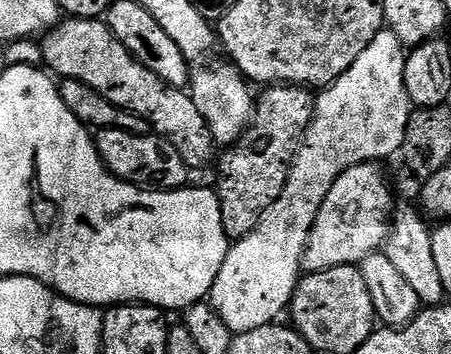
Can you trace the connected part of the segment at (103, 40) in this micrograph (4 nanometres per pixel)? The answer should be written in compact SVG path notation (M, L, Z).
M66 18L48 32L40 43L41 55L46 63L44 66L54 76L61 75L62 80L79 81L95 89L95 93L107 97L111 105L143 117L143 121L151 124L156 134L171 141L171 145L179 149L183 161L190 169L205 167L212 161L215 144L211 129L207 129L207 121L203 121L203 113L199 113L193 96L188 90L164 83L158 75L151 73L151 69L140 63L125 48L123 41L115 37L108 22Z

